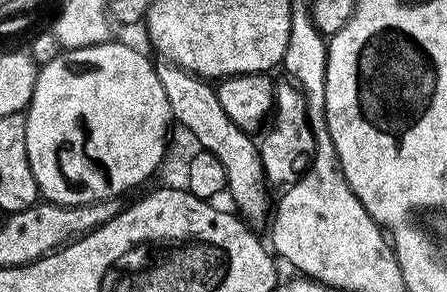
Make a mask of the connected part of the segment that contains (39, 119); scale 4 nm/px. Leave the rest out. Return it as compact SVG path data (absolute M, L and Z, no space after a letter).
M117 39L82 49L64 50L55 59L51 59L51 63L40 66L35 79L35 89L24 114L27 163L31 163L31 175L35 175L38 194L54 205L90 205L96 201L117 199L122 196L120 193L143 184L160 167L161 160L165 157L165 136L169 133L169 125L171 126L167 94L163 92L163 83L159 83L156 64L152 60L149 62L139 50L132 49L129 45L120 45Z

